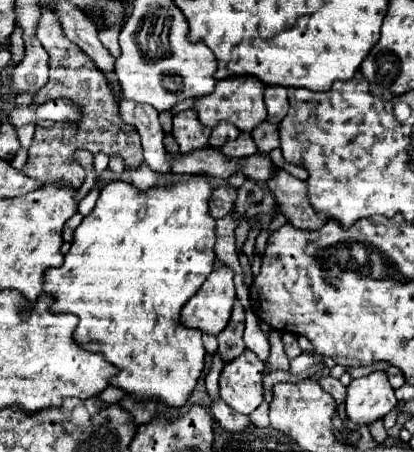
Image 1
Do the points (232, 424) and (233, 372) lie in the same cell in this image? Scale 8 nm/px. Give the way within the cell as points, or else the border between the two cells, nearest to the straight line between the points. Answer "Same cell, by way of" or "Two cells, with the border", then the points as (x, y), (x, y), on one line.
Two cells, with the border (221, 400), (224, 400), (234, 411), (250, 416)

